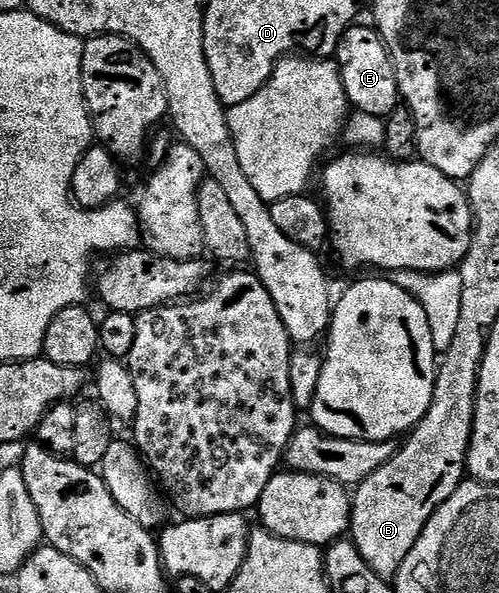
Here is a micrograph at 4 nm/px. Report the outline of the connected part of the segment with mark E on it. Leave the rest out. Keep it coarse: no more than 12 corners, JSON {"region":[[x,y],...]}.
{"region":[[356,23],[337,50],[348,102],[386,119],[401,105],[378,29]]}

